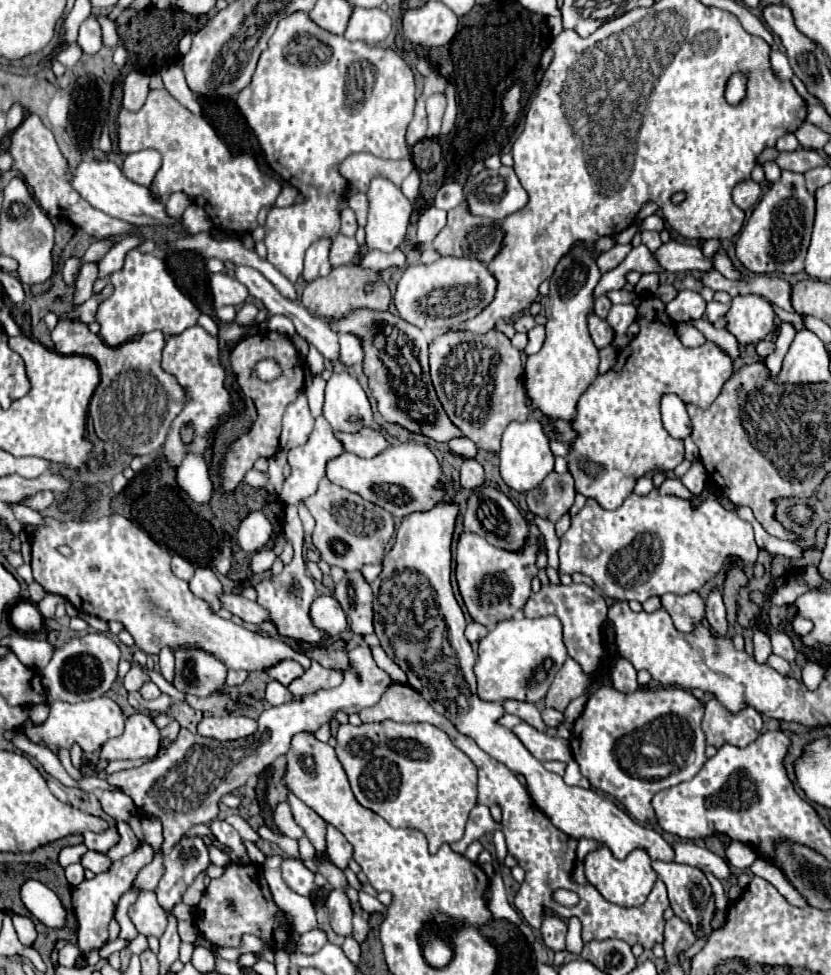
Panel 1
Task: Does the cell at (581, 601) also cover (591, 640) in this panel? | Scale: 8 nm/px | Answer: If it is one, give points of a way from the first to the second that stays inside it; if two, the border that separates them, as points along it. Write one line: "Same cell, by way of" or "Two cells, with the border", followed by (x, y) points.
Same cell, by way of (594, 637)

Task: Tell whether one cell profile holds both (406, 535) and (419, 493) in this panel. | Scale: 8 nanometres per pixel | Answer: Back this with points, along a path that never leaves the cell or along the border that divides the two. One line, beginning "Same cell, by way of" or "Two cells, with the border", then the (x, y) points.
Two cells, with the border (403, 518), (405, 518), (405, 516), (411, 515), (413, 512), (430, 510), (436, 503), (439, 503), (442, 499), (444, 499)

